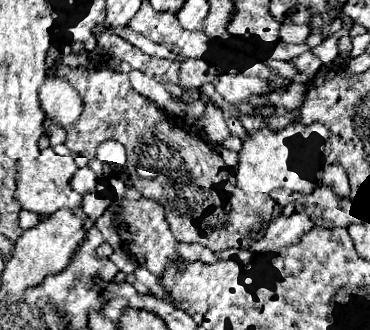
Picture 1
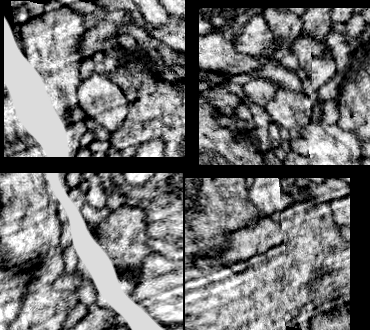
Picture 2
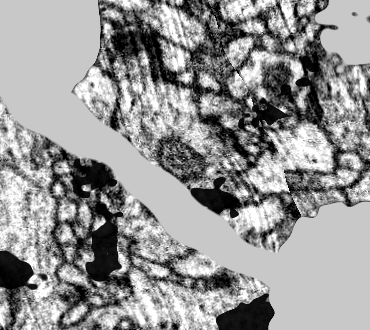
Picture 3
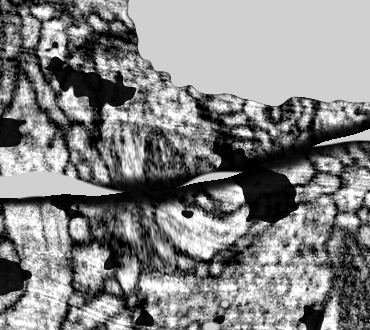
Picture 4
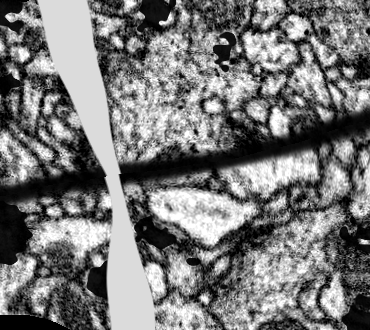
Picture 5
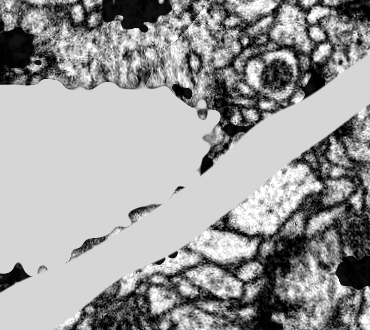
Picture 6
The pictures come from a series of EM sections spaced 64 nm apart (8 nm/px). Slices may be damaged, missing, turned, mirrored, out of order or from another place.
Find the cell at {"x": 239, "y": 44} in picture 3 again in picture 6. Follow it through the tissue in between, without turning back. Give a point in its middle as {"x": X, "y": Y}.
{"x": 263, "y": 26}

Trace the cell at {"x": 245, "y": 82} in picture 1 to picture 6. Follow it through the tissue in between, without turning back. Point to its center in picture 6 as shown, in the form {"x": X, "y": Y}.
{"x": 273, "y": 73}

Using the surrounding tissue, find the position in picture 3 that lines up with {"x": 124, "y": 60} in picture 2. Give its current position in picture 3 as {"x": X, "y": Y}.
{"x": 124, "y": 50}

